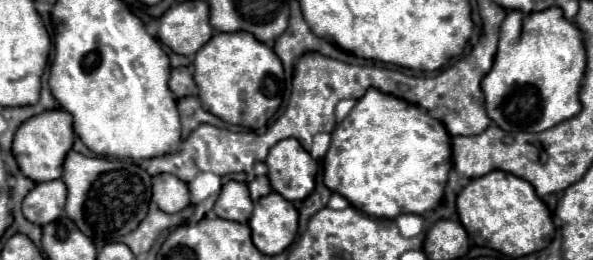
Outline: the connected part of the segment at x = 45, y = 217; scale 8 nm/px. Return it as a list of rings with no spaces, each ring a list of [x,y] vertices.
[[[63,180],[37,184],[23,200],[23,214],[29,222],[45,226],[59,218],[67,198],[67,188]]]

